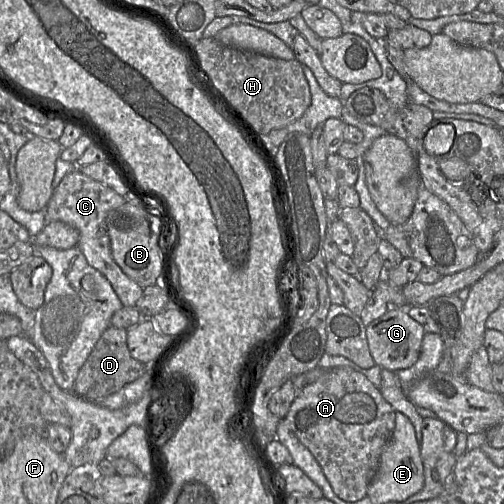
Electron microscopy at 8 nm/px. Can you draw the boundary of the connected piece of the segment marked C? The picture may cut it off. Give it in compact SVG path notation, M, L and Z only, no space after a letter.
M77 168L66 175L54 189L53 195L46 206L45 224L62 221L76 228L79 231L78 246L88 264L98 270L110 282L124 307L136 307L142 296L143 288L130 279L114 261L106 225L108 213L126 202L126 197L83 174Z

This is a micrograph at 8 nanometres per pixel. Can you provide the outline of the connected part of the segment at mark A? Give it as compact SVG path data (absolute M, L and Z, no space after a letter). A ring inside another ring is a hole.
M350 367L326 369L316 381L306 385L294 399L285 425L314 456L334 493L343 501L357 502L367 496L367 489L375 476L381 454L395 428L396 411L385 400L379 388L363 374Z

